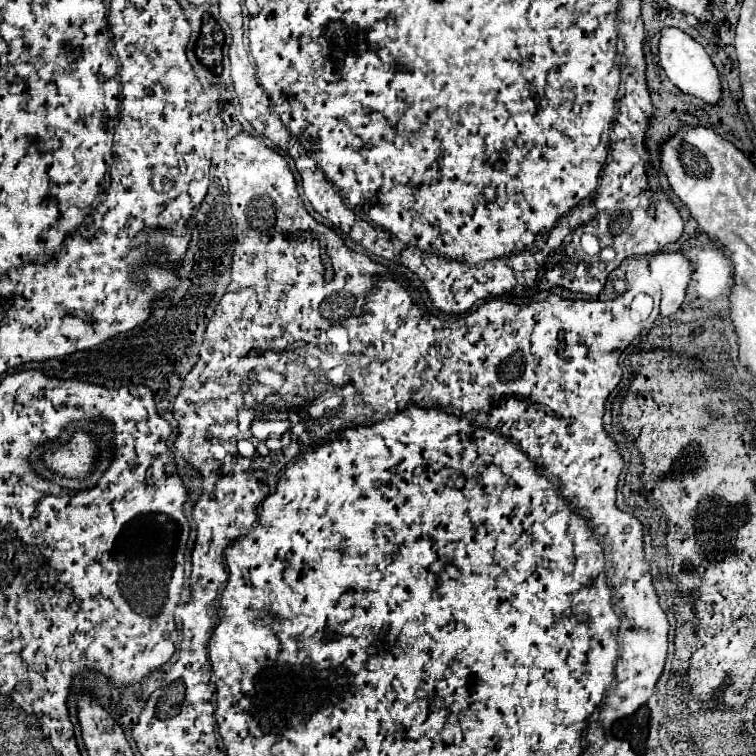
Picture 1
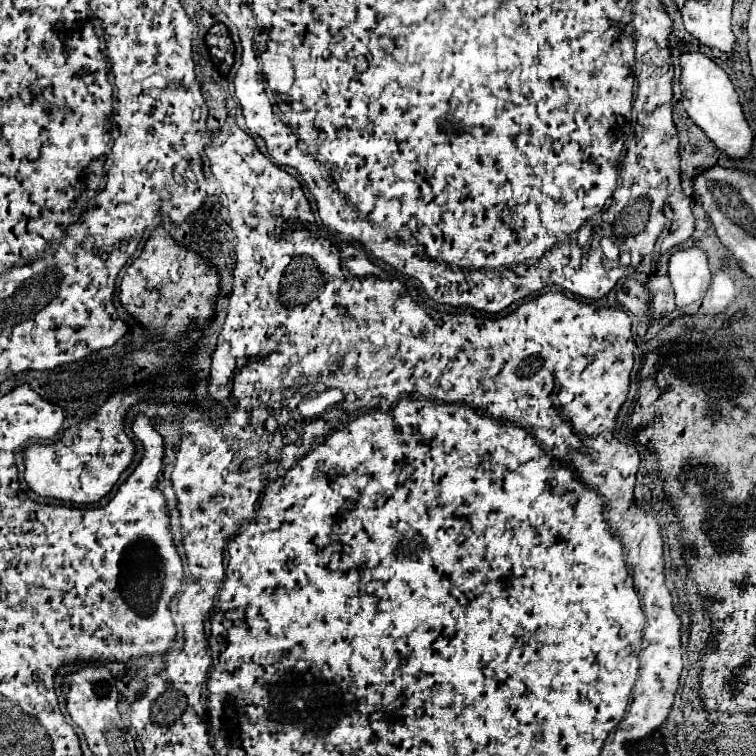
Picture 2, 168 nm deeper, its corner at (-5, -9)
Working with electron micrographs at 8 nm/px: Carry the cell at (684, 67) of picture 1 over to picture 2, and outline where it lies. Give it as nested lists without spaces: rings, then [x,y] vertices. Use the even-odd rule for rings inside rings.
[[[684,53],[680,57],[680,65],[682,65],[680,85],[682,85],[682,95],[684,95],[682,103],[692,123],[698,125],[706,133],[706,137],[728,159],[746,159],[752,151],[754,133],[742,113],[738,93],[732,81],[728,79],[728,75],[724,73],[724,69],[718,67],[712,59],[708,59],[702,53]]]

